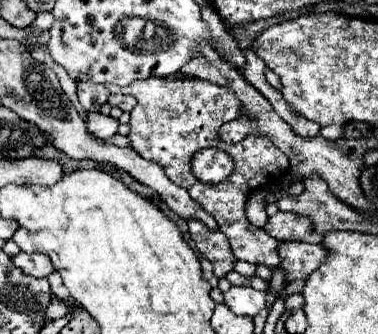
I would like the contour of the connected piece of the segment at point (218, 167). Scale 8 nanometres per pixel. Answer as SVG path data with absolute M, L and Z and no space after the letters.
M205 149L193 155L193 173L203 183L221 183L233 171L233 161L219 149Z

